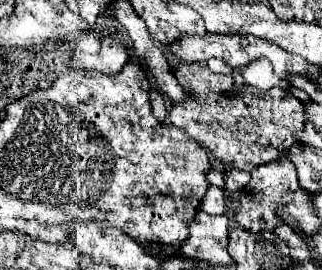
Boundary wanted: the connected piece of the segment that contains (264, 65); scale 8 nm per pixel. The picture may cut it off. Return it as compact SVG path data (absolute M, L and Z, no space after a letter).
M255 60L249 66L245 66L241 72L243 72L245 82L259 90L271 90L273 86L281 86L281 88L287 86L287 82L283 82L275 76L269 60Z

